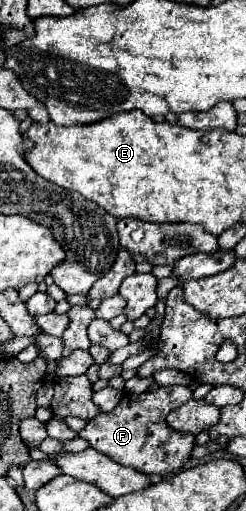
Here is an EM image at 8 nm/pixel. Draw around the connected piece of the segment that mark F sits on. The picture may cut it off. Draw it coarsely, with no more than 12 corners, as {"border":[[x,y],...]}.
{"border":[[184,385],[126,393],[82,431],[146,475],[174,475],[196,437],[166,425]]}

